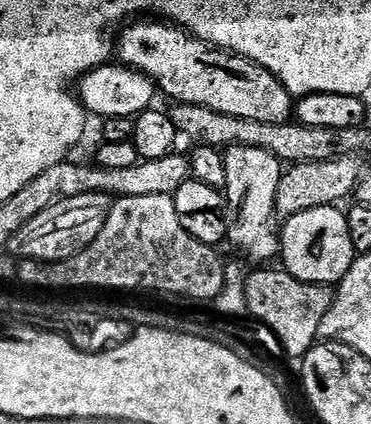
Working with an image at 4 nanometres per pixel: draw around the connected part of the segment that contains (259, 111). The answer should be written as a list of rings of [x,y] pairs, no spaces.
[[[141,19],[136,23],[126,24],[120,33],[121,38],[118,36],[115,41],[115,53],[120,64],[128,65],[129,68],[137,69],[150,77],[164,96],[166,93],[167,96],[174,97],[172,99],[174,102],[207,107],[223,115],[235,115],[239,119],[255,119],[259,123],[283,123],[294,116],[295,98],[289,94],[287,87],[283,87],[281,80],[271,75],[271,71],[255,64],[254,61],[248,61],[246,57],[226,53],[224,49],[208,45],[206,41],[198,41],[184,29],[161,19]]]

